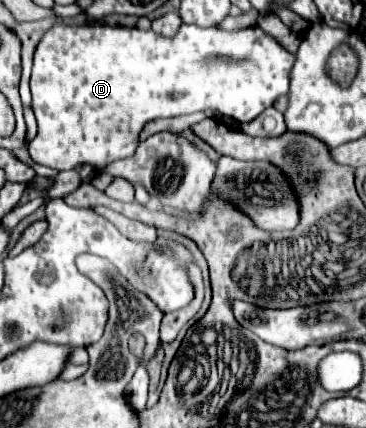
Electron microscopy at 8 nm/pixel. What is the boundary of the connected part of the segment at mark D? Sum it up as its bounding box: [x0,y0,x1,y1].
[29,23,295,171]

